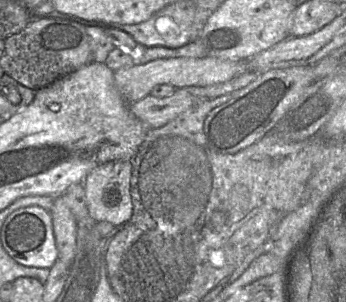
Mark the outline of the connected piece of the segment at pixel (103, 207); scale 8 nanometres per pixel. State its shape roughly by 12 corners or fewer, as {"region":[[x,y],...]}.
{"region":[[131,160],[96,166],[82,184],[95,221],[132,215]]}

